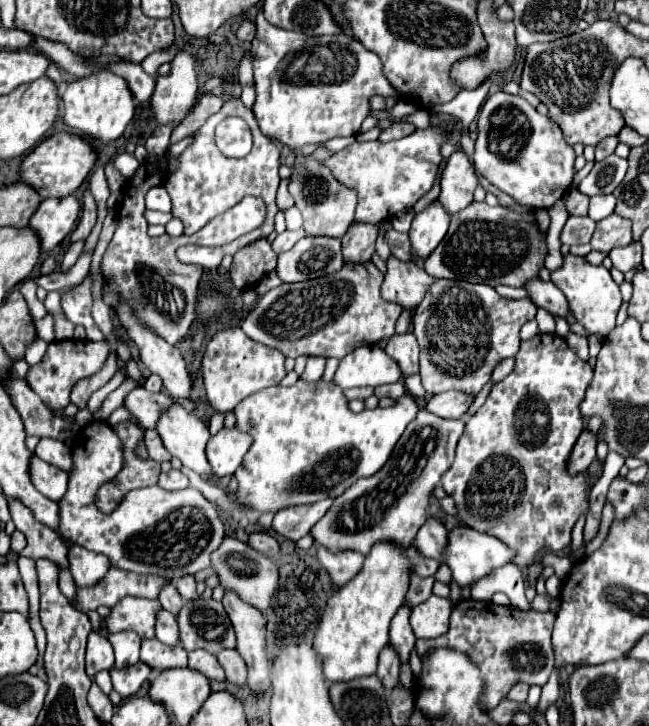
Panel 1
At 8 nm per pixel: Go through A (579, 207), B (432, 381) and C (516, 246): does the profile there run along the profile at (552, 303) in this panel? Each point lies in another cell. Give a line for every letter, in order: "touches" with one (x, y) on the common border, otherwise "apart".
A: apart
B: touches (534, 302)
C: touches (530, 280)

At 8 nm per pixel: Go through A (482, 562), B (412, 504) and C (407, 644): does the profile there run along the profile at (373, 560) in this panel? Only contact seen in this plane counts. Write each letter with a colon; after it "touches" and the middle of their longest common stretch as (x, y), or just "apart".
A: apart
B: touches (386, 541)
C: touches (390, 623)

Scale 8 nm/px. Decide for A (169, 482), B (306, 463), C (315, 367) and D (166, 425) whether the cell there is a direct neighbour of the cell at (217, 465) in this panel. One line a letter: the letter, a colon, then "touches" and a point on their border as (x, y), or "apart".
A: apart
B: touches (247, 449)
C: apart
D: touches (206, 457)

